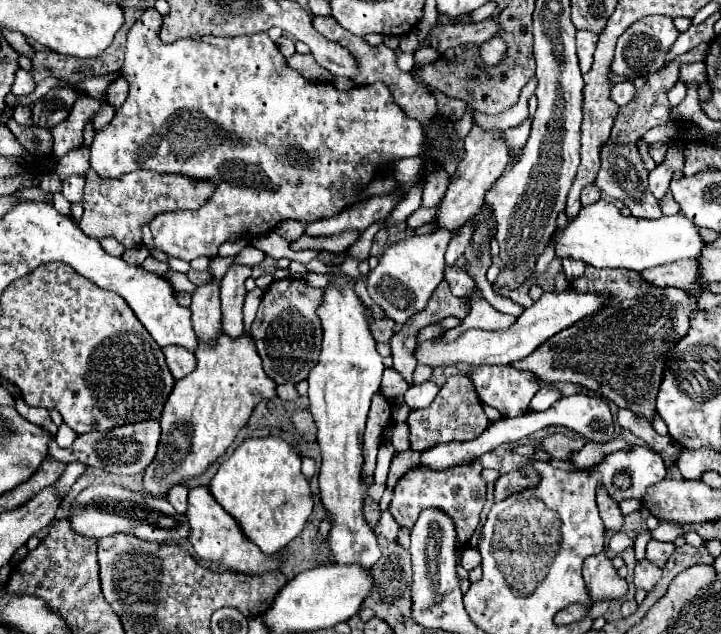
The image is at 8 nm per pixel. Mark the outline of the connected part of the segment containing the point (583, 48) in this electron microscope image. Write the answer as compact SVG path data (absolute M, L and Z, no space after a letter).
M578 30L576 32L576 46L578 46L578 58L580 58L580 70L588 72L592 66L592 54L596 46L596 34L592 30Z

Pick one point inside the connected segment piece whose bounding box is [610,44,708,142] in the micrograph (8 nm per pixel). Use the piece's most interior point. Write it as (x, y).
(650, 108)

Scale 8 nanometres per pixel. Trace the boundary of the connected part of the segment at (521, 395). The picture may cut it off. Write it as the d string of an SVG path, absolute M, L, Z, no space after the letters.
M480 366L470 374L474 388L480 396L480 400L492 408L496 408L502 416L514 418L526 413L529 409L530 400L538 392L538 384L534 374L520 372L514 366Z

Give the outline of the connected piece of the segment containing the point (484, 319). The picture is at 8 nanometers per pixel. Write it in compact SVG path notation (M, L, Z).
M482 294L476 300L470 300L470 314L464 318L464 322L452 330L446 330L442 336L438 336L436 340L440 342L452 342L458 336L462 336L466 330L470 328L484 328L484 330L504 330L510 328L516 318L498 312Z

